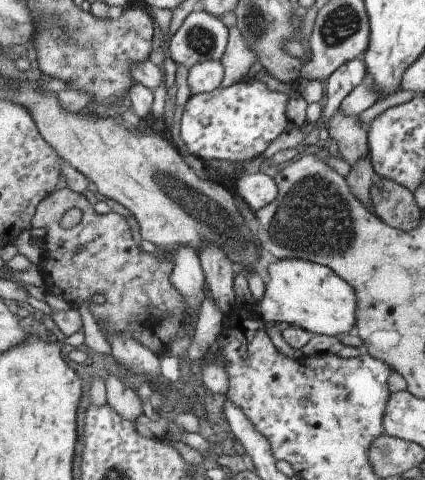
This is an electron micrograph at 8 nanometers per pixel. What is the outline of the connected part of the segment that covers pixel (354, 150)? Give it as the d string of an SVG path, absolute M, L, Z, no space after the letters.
M336 111L324 127L330 138L336 140L339 156L350 167L359 159L369 156L367 133L357 119L357 115L343 117Z

